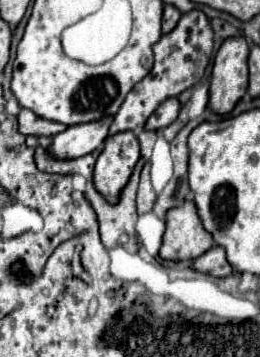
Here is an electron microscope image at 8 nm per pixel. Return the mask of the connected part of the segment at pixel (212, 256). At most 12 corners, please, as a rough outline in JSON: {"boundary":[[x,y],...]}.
{"boundary":[[218,245],[194,261],[194,269],[226,277],[234,271]]}

